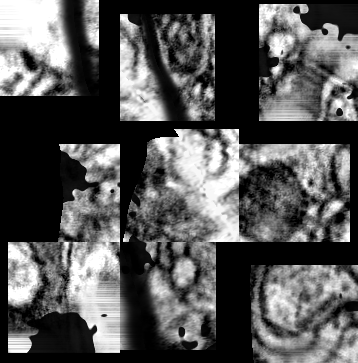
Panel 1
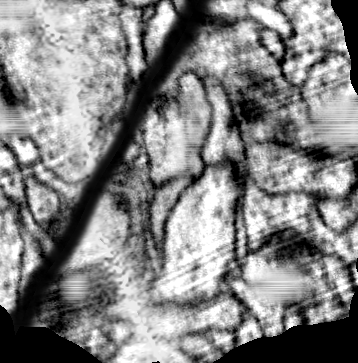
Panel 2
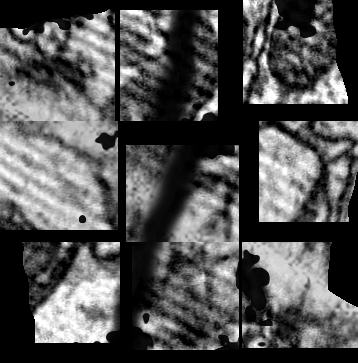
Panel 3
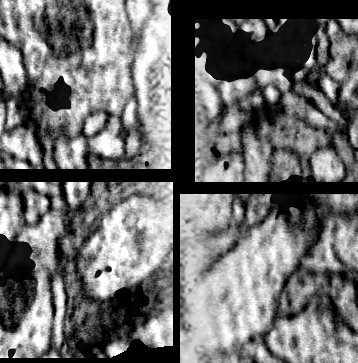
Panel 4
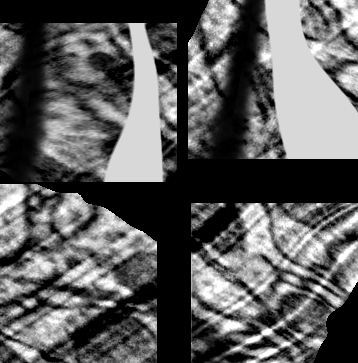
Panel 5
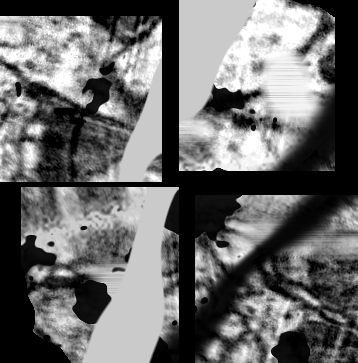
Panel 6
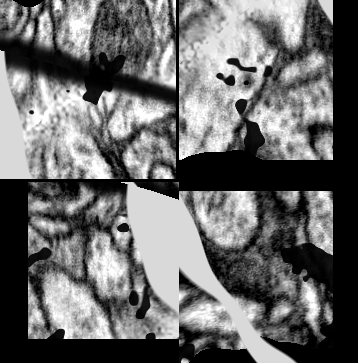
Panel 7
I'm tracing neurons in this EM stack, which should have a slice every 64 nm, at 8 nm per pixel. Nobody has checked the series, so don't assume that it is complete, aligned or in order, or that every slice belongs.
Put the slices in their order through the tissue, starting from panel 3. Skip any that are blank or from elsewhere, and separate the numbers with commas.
3, 6, 5, 7, 1, 4, 2

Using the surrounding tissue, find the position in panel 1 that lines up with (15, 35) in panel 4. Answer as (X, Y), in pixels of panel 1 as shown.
(326, 209)

